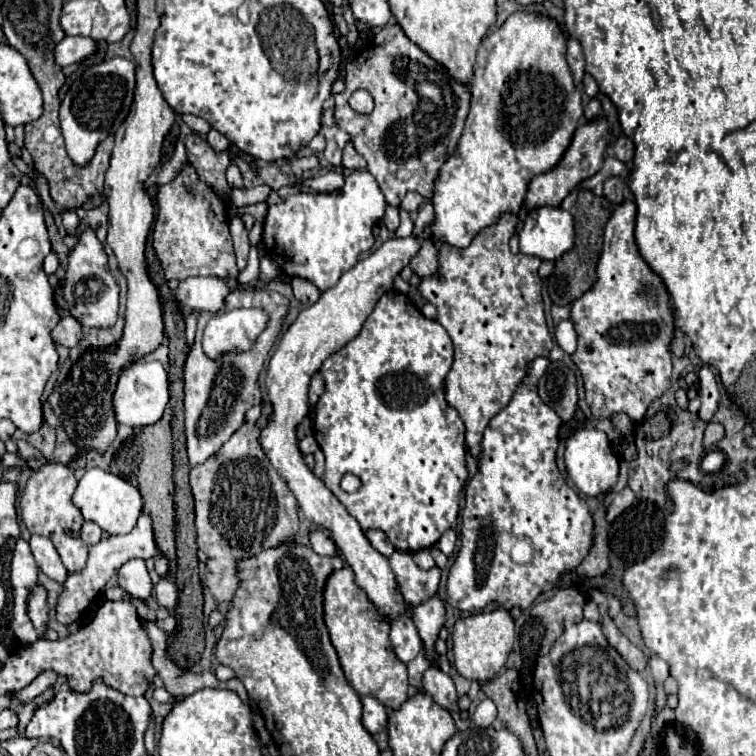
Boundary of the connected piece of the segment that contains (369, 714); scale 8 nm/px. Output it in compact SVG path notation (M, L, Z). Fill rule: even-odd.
M362 696L362 706L364 706L364 714L362 714L364 728L370 734L376 734L376 732L384 730L386 728L386 720L388 720L386 708L372 696Z

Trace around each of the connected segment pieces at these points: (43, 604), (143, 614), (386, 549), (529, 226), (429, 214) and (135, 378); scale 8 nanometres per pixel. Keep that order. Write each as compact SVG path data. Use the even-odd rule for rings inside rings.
M38 582L26 600L26 612L28 618L34 624L34 630L38 632L38 638L44 638L48 630L48 590Z
M130 598L130 600L132 600L134 606L138 608L138 616L140 616L140 618L144 618L144 620L148 620L148 622L154 622L154 620L156 620L156 612L154 612L152 608L148 608L146 602L140 602L138 598Z
M366 530L364 534L366 534L368 542L370 542L382 556L388 558L388 556L394 552L394 546L390 544L390 540L386 538L386 534L384 534L382 530Z
M562 208L532 210L520 232L520 252L540 260L556 262L574 246L574 222Z
M426 202L426 204L422 204L420 210L418 210L418 218L416 218L416 222L414 222L414 234L422 234L424 226L430 224L432 220L434 220L434 207L431 202Z
M140 360L130 368L122 370L116 384L116 394L112 398L112 408L120 424L126 424L132 428L150 426L162 418L166 404L168 404L168 376L160 362Z

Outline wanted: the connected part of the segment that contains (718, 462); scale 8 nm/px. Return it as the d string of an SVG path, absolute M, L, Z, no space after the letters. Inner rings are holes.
M708 452L704 458L702 458L702 470L704 472L716 472L720 470L724 464L724 454L722 452Z

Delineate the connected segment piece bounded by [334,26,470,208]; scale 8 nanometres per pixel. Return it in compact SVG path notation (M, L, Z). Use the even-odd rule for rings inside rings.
M384 26L372 40L372 44L346 66L346 90L336 94L334 118L342 130L350 134L350 140L360 156L368 162L368 172L376 178L386 202L390 206L400 206L402 198L408 192L418 192L424 198L432 198L434 180L438 176L438 168L446 162L448 154L456 146L456 138L460 138L464 120L470 108L470 86L458 82L448 74L448 70L432 60L422 48L418 48L412 40L406 38L400 26ZM364 88L372 94L376 106L372 114L358 114L348 106L348 98L354 90Z

